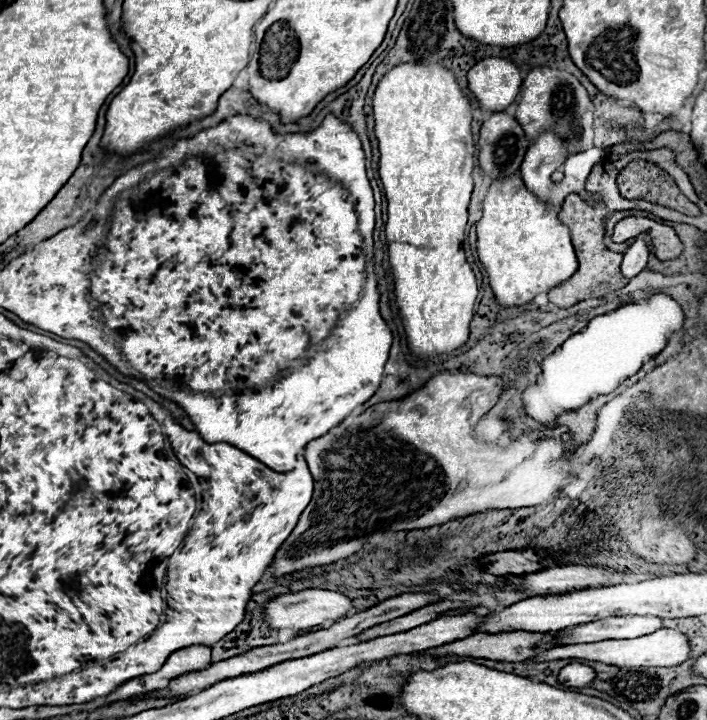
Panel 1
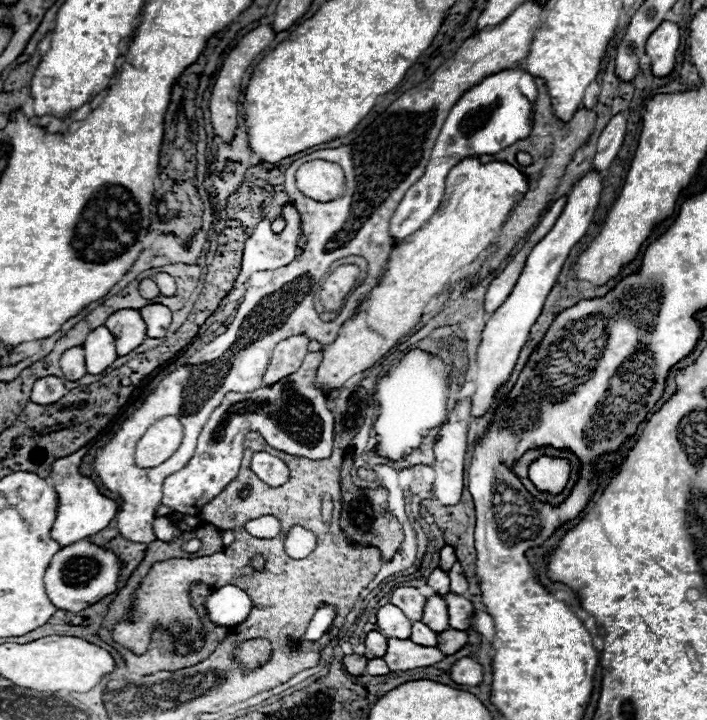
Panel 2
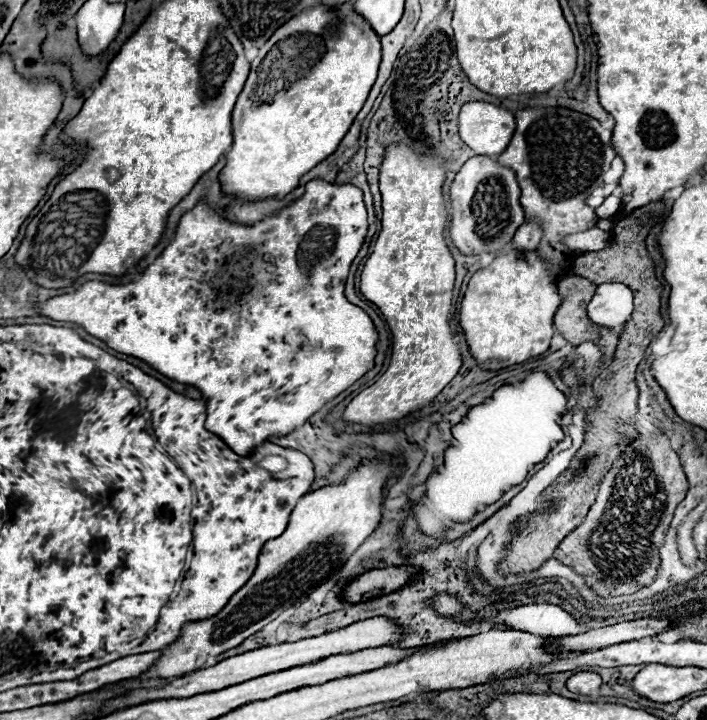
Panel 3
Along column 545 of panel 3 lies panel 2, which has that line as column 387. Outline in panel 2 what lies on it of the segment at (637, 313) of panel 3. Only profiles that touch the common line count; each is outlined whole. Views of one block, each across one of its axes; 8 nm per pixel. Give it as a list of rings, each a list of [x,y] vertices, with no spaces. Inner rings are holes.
[[[344,462],[342,464],[342,476],[340,476],[340,490],[342,490],[342,514],[340,514],[340,528],[344,532],[344,536],[360,546],[372,546],[380,550],[380,556],[384,562],[390,562],[394,558],[394,554],[398,552],[402,540],[404,540],[404,532],[402,532],[402,524],[388,512],[386,508],[386,500],[388,500],[388,492],[384,488],[378,490],[362,490],[356,488],[352,484],[352,476],[350,476],[350,468],[352,462]]]

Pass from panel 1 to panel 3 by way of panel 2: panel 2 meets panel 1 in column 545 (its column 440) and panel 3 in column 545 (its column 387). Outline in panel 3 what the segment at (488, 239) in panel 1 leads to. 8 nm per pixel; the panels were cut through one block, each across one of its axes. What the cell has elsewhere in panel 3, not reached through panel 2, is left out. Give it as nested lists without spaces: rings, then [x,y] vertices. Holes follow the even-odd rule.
[[[510,250],[508,254],[498,254],[494,262],[478,270],[464,294],[464,300],[460,304],[460,326],[462,334],[466,338],[466,344],[470,348],[470,354],[478,362],[482,370],[502,370],[514,364],[522,364],[530,358],[538,358],[546,354],[550,348],[550,340],[554,336],[554,314],[560,306],[562,298],[556,290],[556,280],[550,274],[550,266],[542,262],[536,252],[518,252]]]

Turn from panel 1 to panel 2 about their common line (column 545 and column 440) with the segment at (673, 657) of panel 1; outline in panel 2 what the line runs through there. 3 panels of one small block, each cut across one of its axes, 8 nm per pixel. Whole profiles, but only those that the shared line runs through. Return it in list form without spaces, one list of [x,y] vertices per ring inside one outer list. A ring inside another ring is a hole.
[[[388,638],[388,650],[384,660],[392,672],[404,672],[414,668],[428,668],[444,660],[444,654],[436,646],[420,646],[412,640]]]

